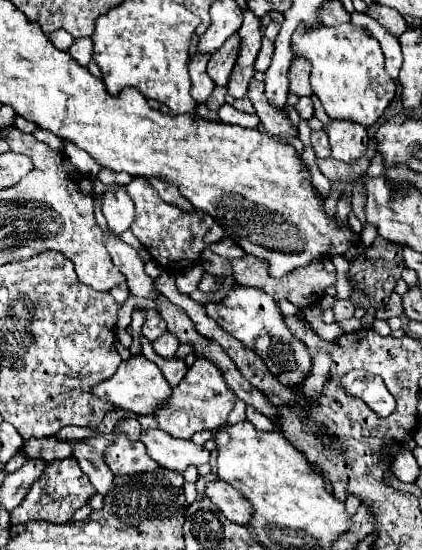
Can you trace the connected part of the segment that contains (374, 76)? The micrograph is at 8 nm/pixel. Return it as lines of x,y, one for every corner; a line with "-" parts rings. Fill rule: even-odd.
346,22
340,26
320,24
320,28
300,28
300,32
292,38
292,48
300,58
310,62
312,90
330,118
370,126
382,116
396,94
396,82
384,68
380,42
368,34
364,26

